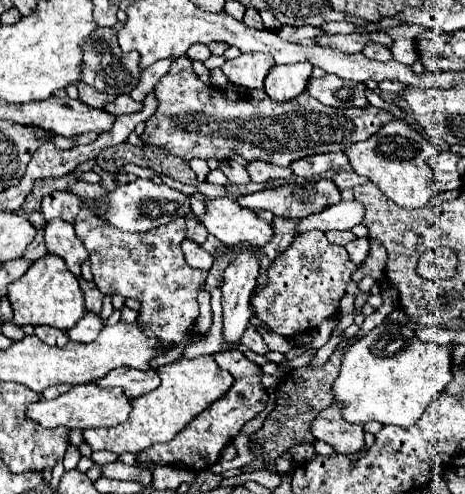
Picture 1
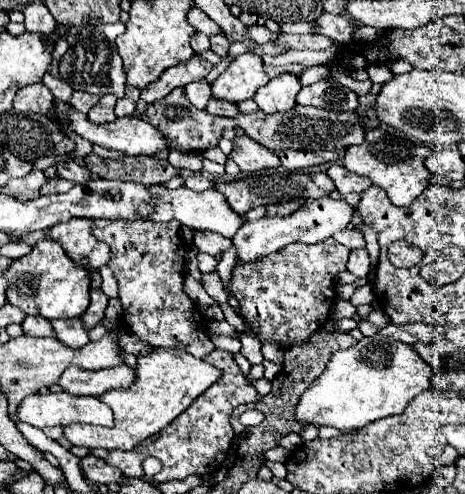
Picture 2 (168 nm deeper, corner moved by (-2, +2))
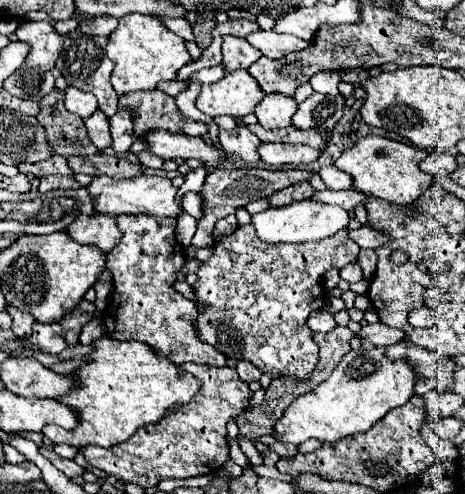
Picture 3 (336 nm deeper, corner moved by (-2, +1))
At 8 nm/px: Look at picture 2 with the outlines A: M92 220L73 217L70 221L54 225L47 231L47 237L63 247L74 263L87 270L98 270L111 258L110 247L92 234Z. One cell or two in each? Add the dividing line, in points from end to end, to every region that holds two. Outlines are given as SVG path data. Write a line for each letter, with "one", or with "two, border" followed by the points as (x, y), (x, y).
A: one

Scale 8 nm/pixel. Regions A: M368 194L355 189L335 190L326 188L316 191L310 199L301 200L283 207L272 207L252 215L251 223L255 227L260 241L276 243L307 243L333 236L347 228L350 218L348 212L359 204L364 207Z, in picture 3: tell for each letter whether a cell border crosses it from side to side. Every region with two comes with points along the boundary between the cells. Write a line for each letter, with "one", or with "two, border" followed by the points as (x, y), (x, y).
A: two, border (310, 199), (322, 203), (335, 204), (348, 211)

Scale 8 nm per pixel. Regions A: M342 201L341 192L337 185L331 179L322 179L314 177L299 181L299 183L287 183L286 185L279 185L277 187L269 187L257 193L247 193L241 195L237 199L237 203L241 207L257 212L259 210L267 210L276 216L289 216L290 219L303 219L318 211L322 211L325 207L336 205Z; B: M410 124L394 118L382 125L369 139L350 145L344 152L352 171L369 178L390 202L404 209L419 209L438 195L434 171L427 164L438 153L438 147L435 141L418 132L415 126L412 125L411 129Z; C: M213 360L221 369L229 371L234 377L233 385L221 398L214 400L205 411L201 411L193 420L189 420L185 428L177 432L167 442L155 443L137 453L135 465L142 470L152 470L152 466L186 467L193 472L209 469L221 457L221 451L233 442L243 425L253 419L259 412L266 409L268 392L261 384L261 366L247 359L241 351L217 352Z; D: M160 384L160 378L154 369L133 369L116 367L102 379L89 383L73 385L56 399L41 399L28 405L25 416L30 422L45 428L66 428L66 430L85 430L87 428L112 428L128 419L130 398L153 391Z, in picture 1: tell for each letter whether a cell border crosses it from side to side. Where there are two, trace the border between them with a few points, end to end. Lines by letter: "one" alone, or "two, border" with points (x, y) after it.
A: one
B: one
C: one
D: two, border (90, 382), (106, 388), (118, 388), (123, 394), (130, 397)

